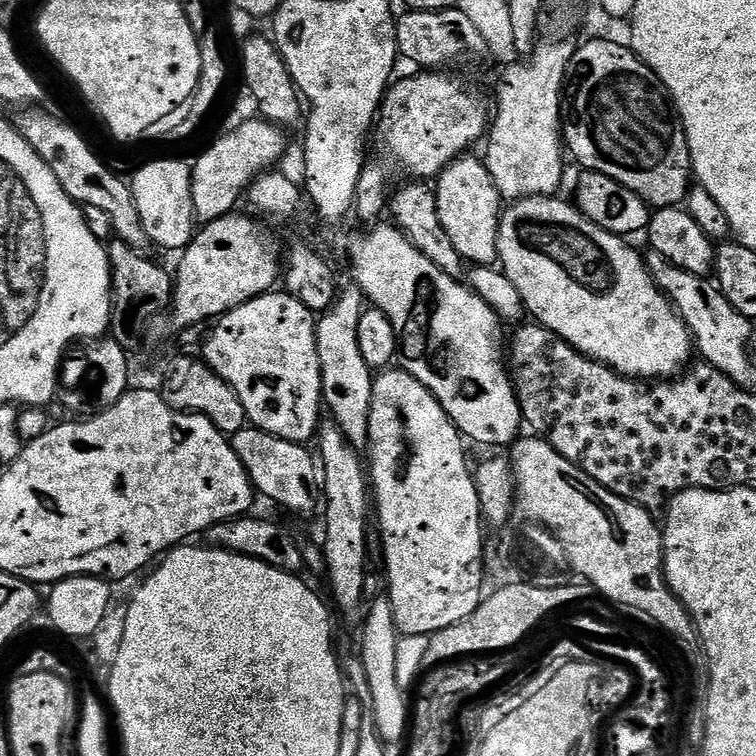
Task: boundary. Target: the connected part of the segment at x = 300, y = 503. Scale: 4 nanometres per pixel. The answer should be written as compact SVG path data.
M244 427L230 436L234 454L242 462L246 474L252 479L252 487L268 500L289 508L292 512L304 516L307 512L317 511L318 493L322 484L318 479L318 460L307 452L304 444L295 444L289 440L278 438L261 428Z

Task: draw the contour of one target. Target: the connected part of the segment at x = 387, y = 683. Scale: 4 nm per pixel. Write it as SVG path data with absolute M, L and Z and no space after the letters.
M380 594L371 599L363 624L362 646L358 650L358 657L364 664L364 671L366 671L368 685L370 685L370 692L372 692L377 731L384 743L391 744L391 742L400 741L403 735L404 737L407 735L408 705L406 706L404 702L405 693L398 686L395 673L395 651L400 635L396 631L393 606L387 595Z

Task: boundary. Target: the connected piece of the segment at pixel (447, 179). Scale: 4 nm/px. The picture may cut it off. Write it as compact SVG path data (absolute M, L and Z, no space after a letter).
M465 154L448 165L434 184L438 202L438 218L442 218L442 230L454 242L454 250L472 266L492 266L498 260L498 230L502 215L500 191L490 178L490 170L483 159Z

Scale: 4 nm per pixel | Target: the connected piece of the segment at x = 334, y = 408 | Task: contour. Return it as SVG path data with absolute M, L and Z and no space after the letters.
M341 287L338 298L316 322L316 345L324 391L322 404L327 415L328 412L332 415L329 416L331 423L340 429L340 433L357 450L369 447L368 431L374 379L374 370L368 365L366 358L362 358L362 350L358 347L358 322L362 318L365 307L364 293L359 288Z

